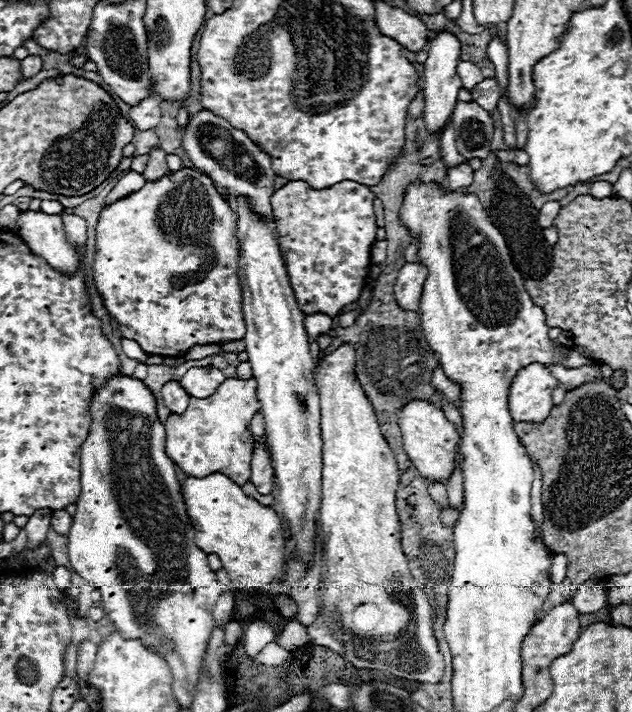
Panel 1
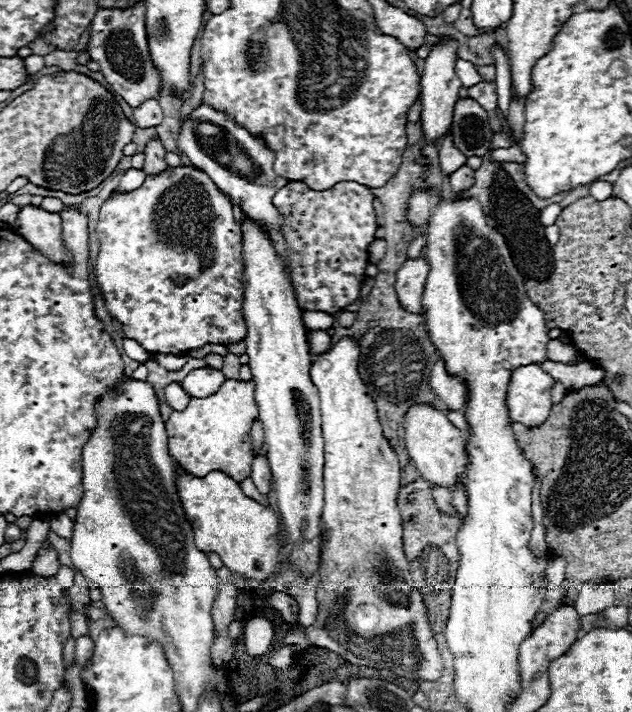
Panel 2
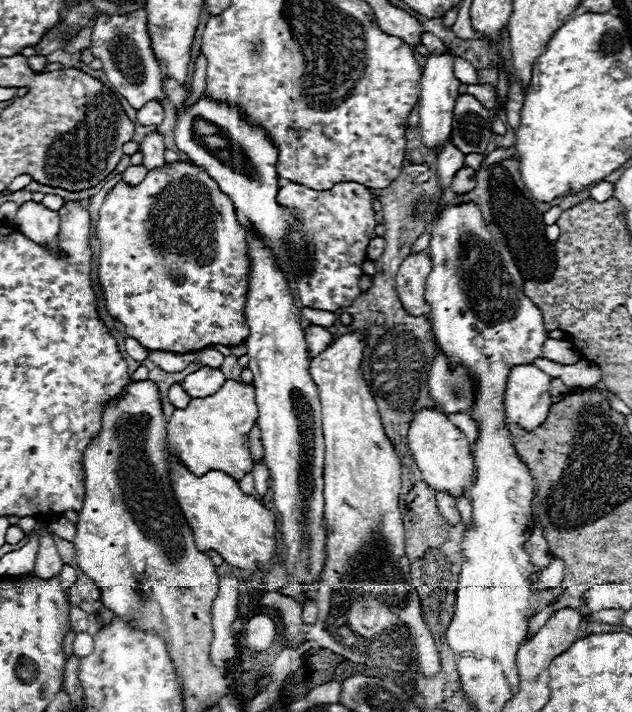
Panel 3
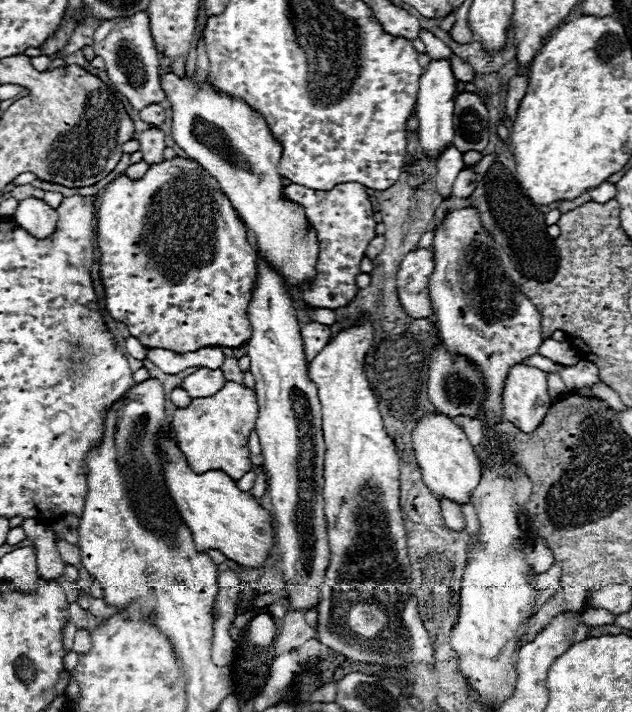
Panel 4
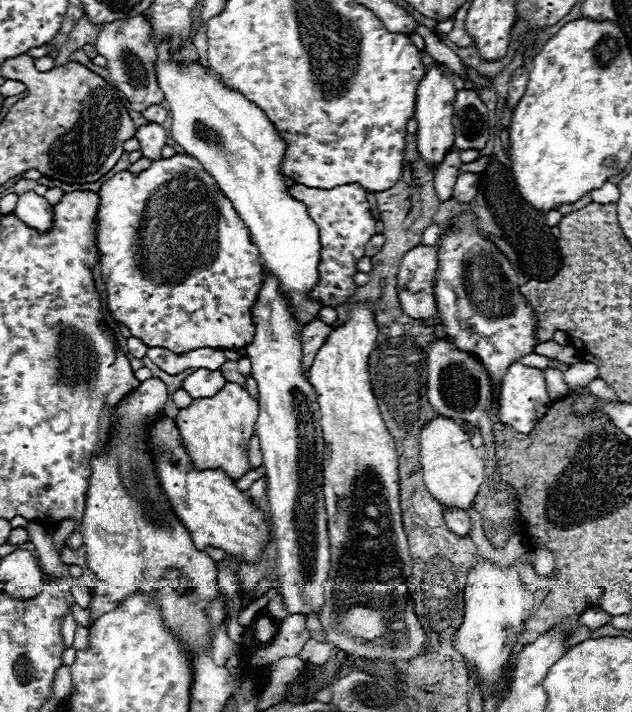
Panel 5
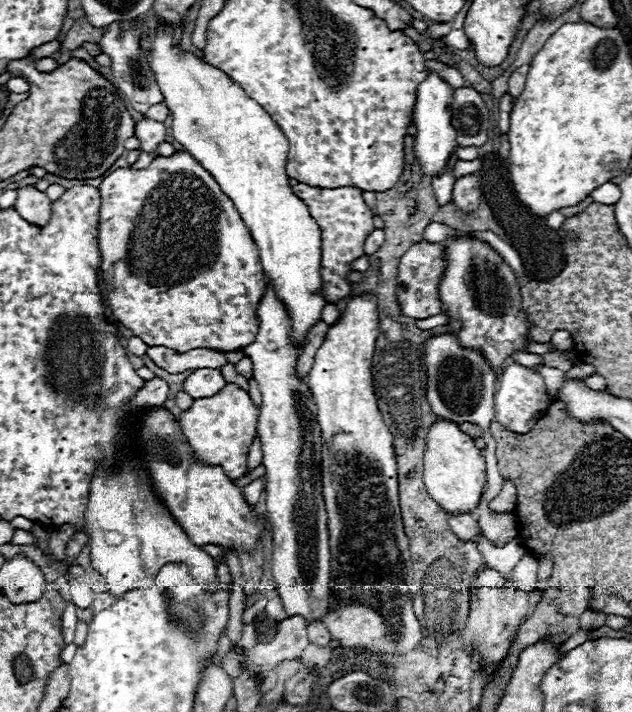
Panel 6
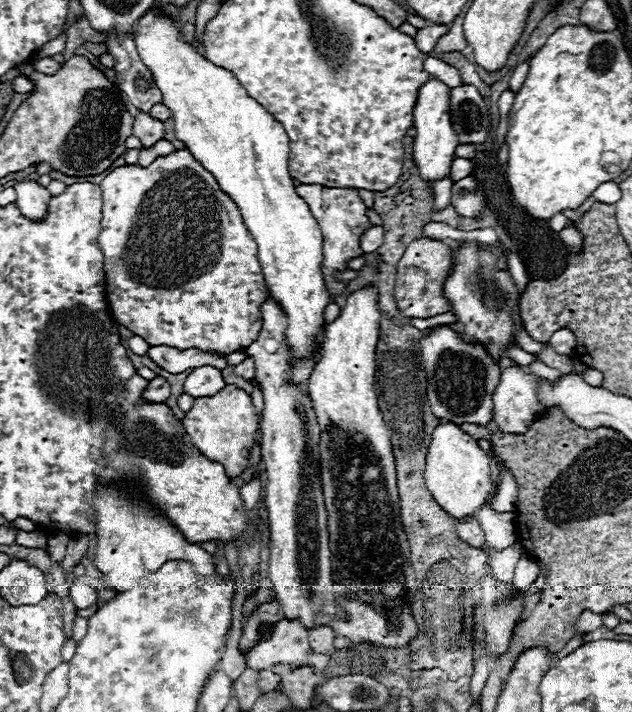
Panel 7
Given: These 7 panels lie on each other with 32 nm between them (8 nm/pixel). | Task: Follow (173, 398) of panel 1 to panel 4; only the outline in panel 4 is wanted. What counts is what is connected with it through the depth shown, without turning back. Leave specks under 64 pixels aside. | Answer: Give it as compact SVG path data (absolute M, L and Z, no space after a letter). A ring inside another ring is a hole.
M174 388L172 392L170 392L170 400L172 400L172 404L176 406L176 408L186 408L188 404L190 404L190 396L186 394L186 390L182 390L182 388Z

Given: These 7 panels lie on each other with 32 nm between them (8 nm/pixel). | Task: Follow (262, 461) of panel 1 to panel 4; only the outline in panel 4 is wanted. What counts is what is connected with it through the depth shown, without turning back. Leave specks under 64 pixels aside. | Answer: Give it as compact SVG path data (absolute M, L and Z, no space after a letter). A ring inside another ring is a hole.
M256 466L254 472L256 472L256 482L254 482L254 488L252 488L252 496L262 498L268 490L268 476L266 476L264 466Z

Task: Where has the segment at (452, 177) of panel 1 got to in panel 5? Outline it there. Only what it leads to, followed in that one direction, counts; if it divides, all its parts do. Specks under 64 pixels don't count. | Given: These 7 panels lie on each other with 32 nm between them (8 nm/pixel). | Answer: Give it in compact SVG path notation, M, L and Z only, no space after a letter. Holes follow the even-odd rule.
M462 172L458 174L458 180L454 184L454 198L460 202L474 202L478 190L478 178L472 172Z

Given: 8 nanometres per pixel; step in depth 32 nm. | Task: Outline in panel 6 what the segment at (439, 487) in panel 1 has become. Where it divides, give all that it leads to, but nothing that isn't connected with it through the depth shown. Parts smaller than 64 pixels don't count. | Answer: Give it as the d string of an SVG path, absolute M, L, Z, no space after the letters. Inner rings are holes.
M448 514L448 526L462 540L474 540L478 530L478 524L470 514Z

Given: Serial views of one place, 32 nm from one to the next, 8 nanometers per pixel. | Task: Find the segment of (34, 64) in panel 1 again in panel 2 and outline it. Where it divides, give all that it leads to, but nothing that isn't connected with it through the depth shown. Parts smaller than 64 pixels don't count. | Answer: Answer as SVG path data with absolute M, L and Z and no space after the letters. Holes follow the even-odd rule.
M28 56L24 60L24 68L26 68L28 74L36 74L36 72L40 72L44 68L44 58L42 56Z

